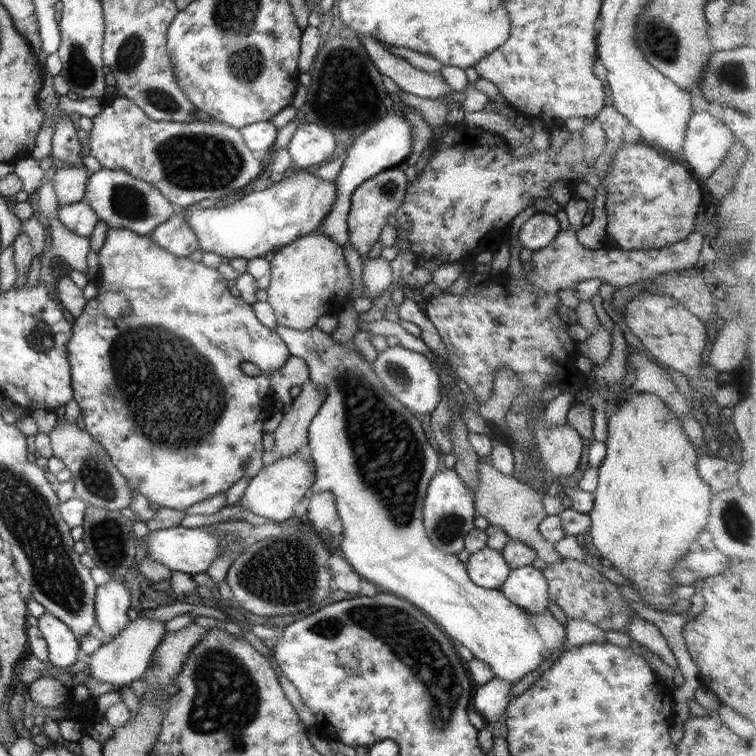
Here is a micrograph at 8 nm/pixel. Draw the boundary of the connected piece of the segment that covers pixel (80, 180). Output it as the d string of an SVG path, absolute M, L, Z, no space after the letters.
M58 167L50 180L58 204L71 204L83 200L87 172L75 167Z

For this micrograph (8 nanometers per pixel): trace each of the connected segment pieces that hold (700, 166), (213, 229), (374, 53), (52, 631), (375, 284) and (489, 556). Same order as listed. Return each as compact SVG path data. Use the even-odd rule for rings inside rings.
M705 111L692 113L687 121L681 158L687 162L697 181L703 186L709 174L721 164L727 149L735 143L733 133Z
M297 172L295 176L283 178L265 190L249 192L228 206L202 208L193 204L181 210L181 215L195 233L201 251L215 252L221 257L251 260L263 257L267 252L274 253L318 228L331 210L334 200L334 183L307 172Z
M368 35L358 36L358 40L361 40L365 53L371 63L375 64L379 74L393 80L402 92L431 100L443 100L453 94L439 71L425 72L409 65L403 58L391 54L379 41Z
M44 612L38 618L36 627L45 639L48 661L53 666L65 668L78 660L78 656L82 654L79 650L79 640L67 625L52 614Z
M367 254L361 261L361 295L373 302L379 292L385 290L392 282L391 267L387 260L377 257L369 258Z
M487 546L470 554L465 568L474 585L489 589L499 589L510 569L501 553Z

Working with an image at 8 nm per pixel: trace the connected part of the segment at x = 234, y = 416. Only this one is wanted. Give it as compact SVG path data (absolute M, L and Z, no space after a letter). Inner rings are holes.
M107 229L103 246L97 251L98 273L100 284L97 284L96 295L86 300L85 308L72 323L71 336L66 344L66 354L70 370L70 386L72 399L83 413L83 424L86 432L95 440L109 456L113 466L125 478L132 494L141 494L148 502L159 507L185 511L196 502L207 499L219 492L226 491L242 476L249 478L263 469L261 456L263 421L274 412L274 395L269 389L271 372L279 370L290 354L285 343L277 333L259 323L251 304L241 297L233 297L227 288L226 280L217 269L207 267L203 263L192 262L187 257L173 256L165 249L149 239L149 235L137 235L127 229ZM241 362L252 362L263 374L246 376L239 369Z

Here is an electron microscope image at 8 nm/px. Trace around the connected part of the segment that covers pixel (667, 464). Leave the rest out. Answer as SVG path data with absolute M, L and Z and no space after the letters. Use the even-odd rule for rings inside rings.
M632 392L632 395L628 400L618 404L615 408L611 407L607 411L607 439L604 442L607 449L605 457L603 457L597 467L598 479L596 489L593 492L592 510L588 514L590 526L587 531L591 536L591 544L593 544L592 548L595 549L600 560L604 561L607 565L613 565L613 569L617 570L625 580L631 582L631 588L637 592L640 602L645 603L657 612L667 614L665 610L671 608L671 604L673 604L669 594L671 594L673 586L677 585L673 583L673 579L669 579L669 572L671 572L671 568L675 568L679 563L679 560L687 554L687 550L690 550L696 545L694 542L695 537L699 534L700 530L705 529L707 518L709 516L709 504L712 495L711 489L698 475L695 448L685 437L685 432L683 432L683 428L681 428L681 421L664 406L664 403L659 400L658 397L648 393Z

